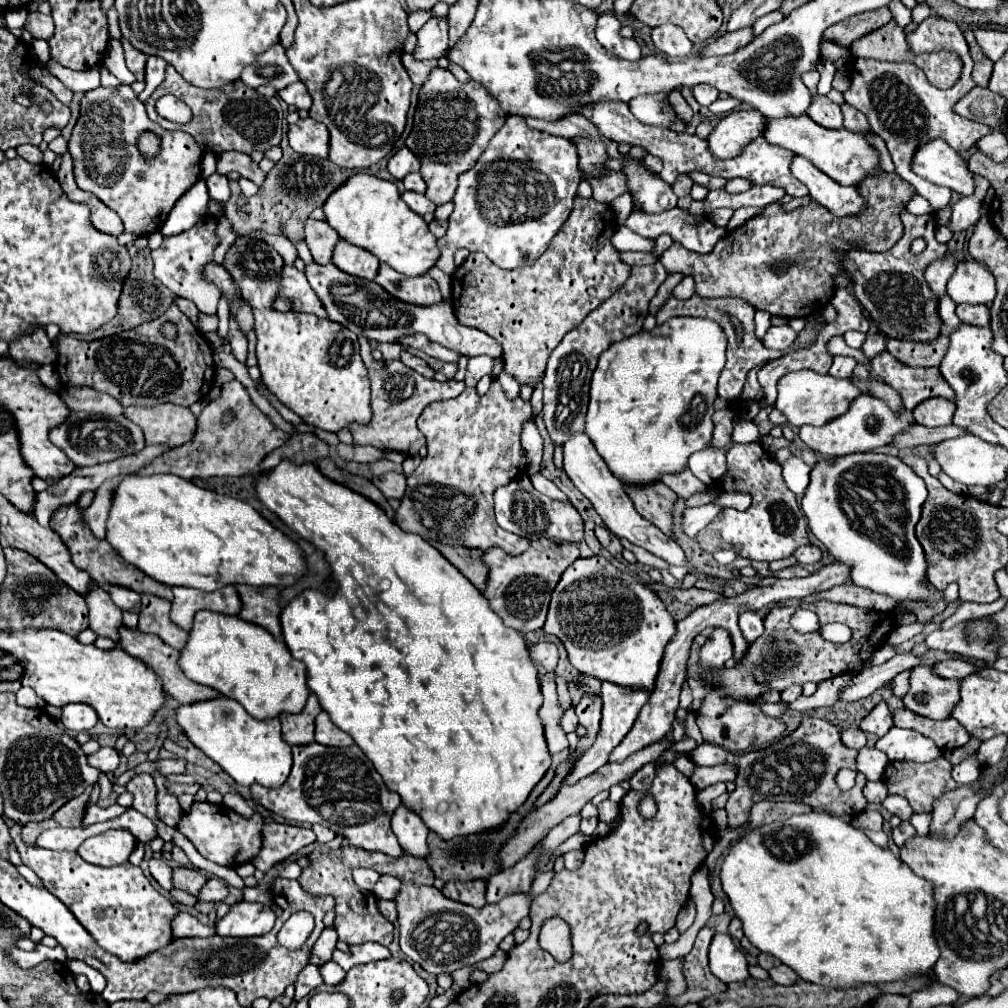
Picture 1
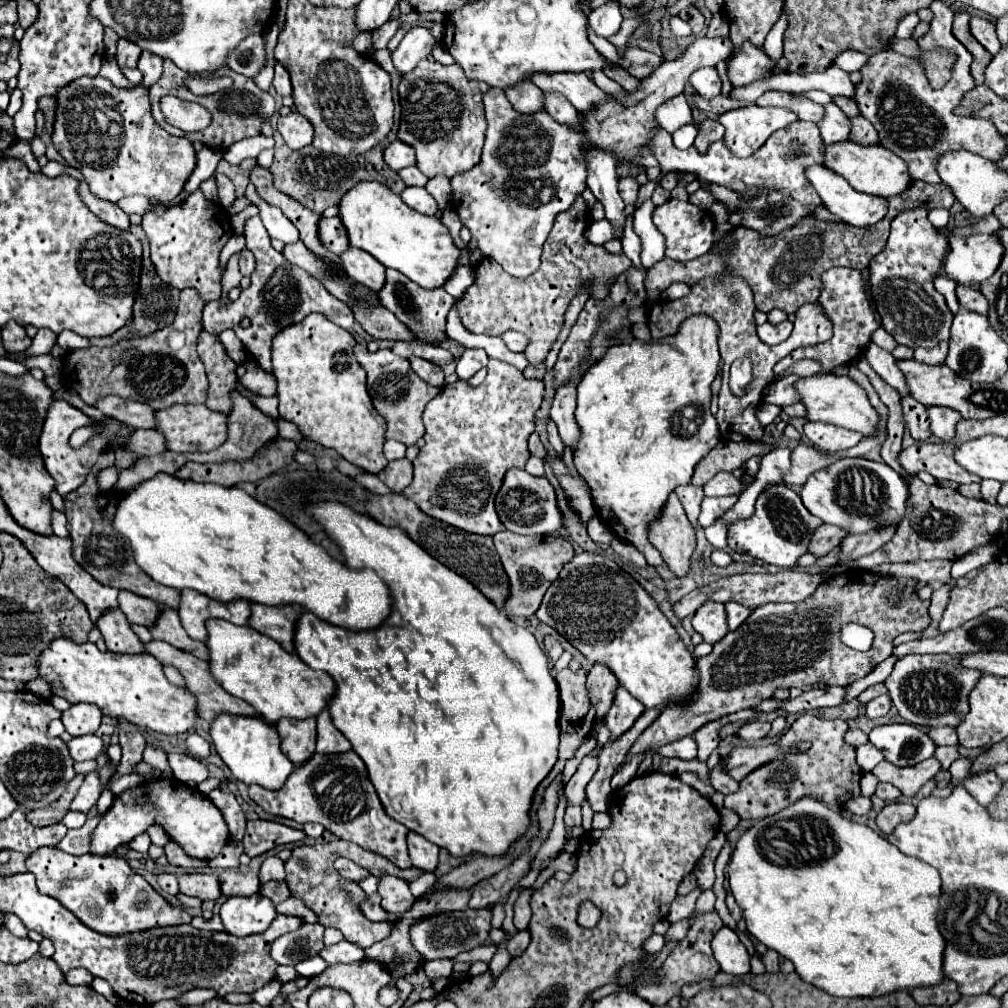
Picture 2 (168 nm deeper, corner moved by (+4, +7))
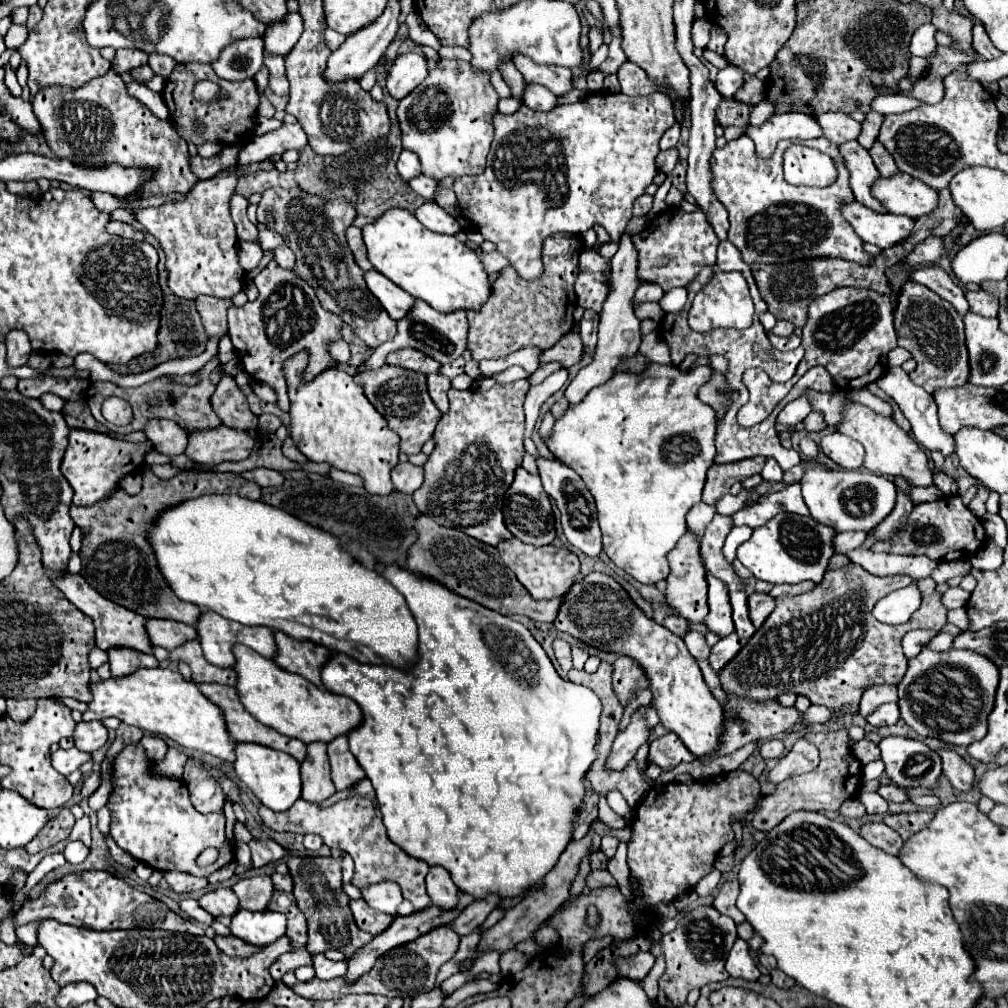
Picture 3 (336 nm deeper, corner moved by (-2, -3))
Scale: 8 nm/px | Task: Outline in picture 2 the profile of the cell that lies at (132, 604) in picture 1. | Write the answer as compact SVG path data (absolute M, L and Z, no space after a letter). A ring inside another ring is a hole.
M120 590L118 604L130 624L140 624L146 628L152 628L158 614L164 610L164 604L154 602L150 598L140 598L140 596L126 592L126 590Z

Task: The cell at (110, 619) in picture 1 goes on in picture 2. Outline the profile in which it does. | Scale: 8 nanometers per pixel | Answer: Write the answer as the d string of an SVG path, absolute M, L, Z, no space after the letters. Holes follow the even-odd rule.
M120 608L104 614L104 618L100 618L100 622L96 626L102 632L106 648L110 652L116 652L116 654L142 654L144 652L144 644L132 632L132 628L130 628L128 620L122 616Z

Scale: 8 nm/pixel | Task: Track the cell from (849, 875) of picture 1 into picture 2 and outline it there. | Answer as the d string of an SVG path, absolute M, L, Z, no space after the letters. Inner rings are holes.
M804 796L804 798L798 798L794 804L790 804L788 808L780 810L778 814L772 814L768 818L762 818L760 822L754 822L752 828L740 836L728 868L730 868L730 890L736 898L736 902L744 908L744 920L746 920L748 932L758 942L762 942L766 948L772 948L780 956L788 958L804 982L808 982L820 990L826 990L832 996L878 998L878 996L892 994L898 990L938 986L946 978L944 970L942 970L946 940L944 940L944 936L938 928L938 922L936 922L936 914L940 908L938 900L940 900L940 892L942 892L940 890L942 880L940 880L938 870L920 862L918 858L904 856L884 836L880 836L878 832L874 832L868 826L862 826L862 824L856 824L852 820L842 818L842 814L830 810L820 800Z

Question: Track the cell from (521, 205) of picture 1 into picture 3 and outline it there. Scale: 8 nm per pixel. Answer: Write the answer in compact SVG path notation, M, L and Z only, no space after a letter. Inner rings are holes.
M594 92L576 104L562 104L552 112L534 112L526 108L526 104L514 114L496 112L492 118L494 140L488 154L488 166L480 176L456 178L454 192L458 206L484 240L490 240L498 252L510 260L510 266L520 278L538 280L544 268L542 244L556 232L582 234L594 224L600 224L608 230L610 240L618 242L626 230L626 222L632 218L634 200L644 194L658 174L658 142L674 122L670 98L664 92L638 98Z

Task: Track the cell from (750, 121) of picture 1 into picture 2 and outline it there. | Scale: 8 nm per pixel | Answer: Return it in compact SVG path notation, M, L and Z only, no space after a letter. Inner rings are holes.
M756 104L730 110L718 118L726 128L726 146L736 156L754 154L772 132L792 124L798 116L788 108L760 108Z

